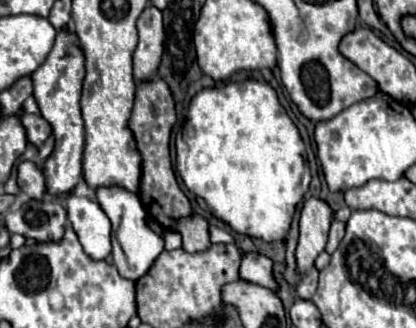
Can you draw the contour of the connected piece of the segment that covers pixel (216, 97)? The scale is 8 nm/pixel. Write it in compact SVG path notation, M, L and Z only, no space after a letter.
M256 79L208 87L192 97L186 118L183 131L176 135L176 171L188 191L196 197L198 205L228 223L236 233L264 241L284 239L290 229L296 203L300 203L308 193L310 173L300 133L280 105L276 91L268 83Z

